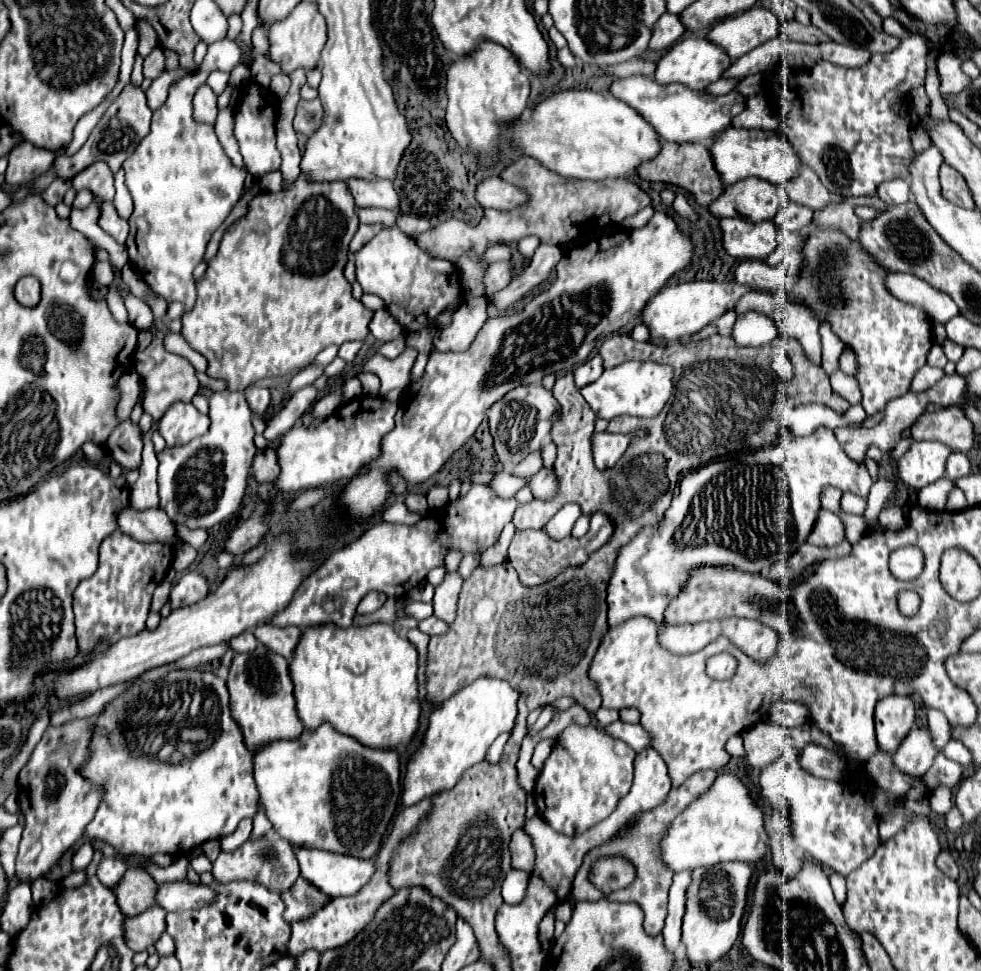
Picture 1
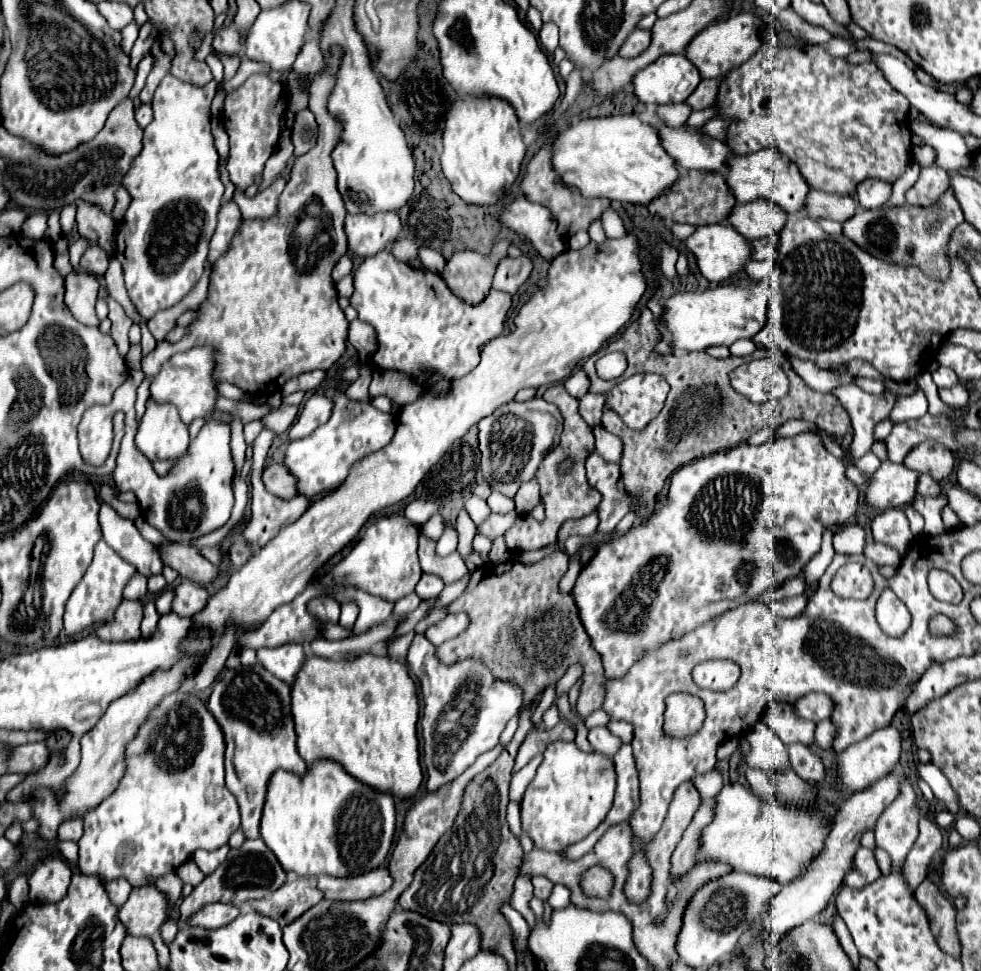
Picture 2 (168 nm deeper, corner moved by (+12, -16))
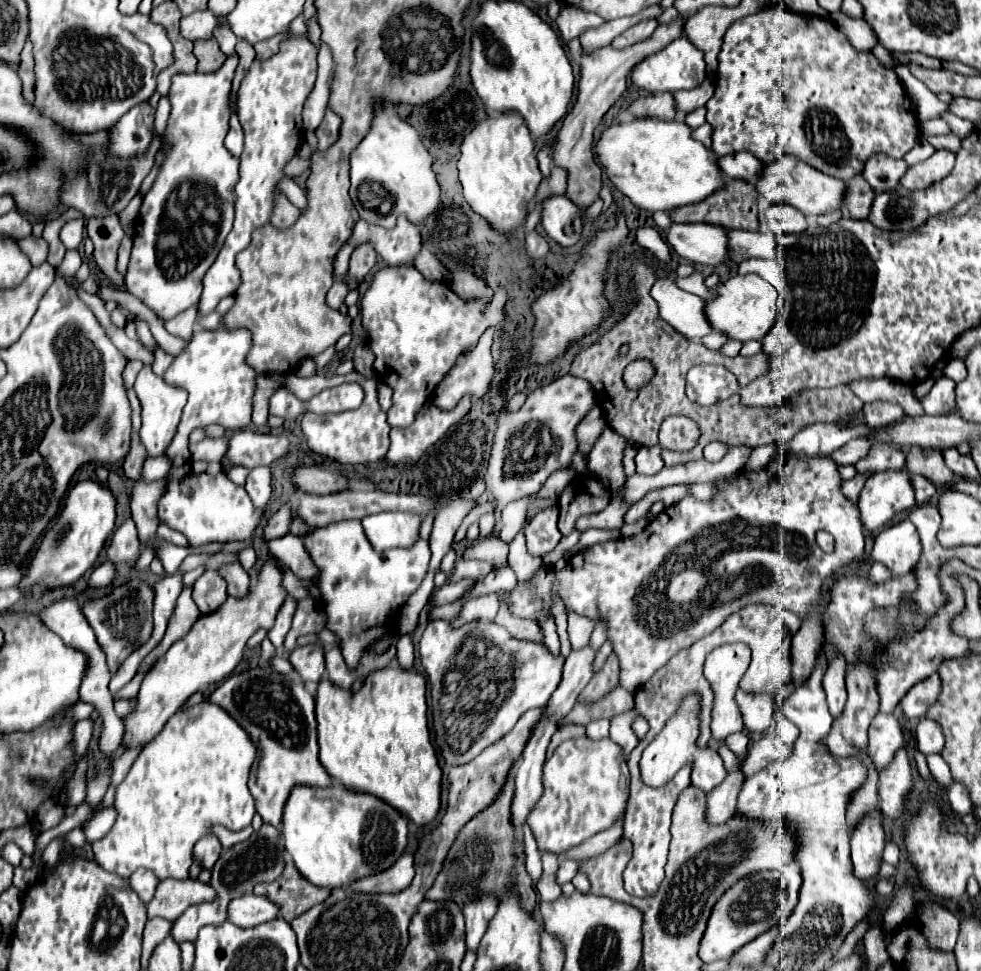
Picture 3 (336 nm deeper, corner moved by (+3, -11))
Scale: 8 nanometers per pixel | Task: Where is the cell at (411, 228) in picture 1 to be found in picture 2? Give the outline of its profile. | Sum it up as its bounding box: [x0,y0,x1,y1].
[419,246,445,274]

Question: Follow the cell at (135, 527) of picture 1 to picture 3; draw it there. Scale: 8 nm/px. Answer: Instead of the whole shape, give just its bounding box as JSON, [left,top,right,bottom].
[218,563,250,597]

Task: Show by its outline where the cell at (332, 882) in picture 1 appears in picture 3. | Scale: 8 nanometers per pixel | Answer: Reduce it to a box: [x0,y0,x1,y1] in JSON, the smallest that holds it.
[352,853,414,893]

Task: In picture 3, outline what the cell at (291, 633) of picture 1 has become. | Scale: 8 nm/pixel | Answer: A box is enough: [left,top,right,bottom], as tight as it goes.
[290,645,326,683]

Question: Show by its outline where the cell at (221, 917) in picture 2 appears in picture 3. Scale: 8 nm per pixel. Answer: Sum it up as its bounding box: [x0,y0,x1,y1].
[228,893,278,927]

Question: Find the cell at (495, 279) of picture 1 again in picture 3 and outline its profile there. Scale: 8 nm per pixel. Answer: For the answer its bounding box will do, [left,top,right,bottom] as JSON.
[526,231,548,259]

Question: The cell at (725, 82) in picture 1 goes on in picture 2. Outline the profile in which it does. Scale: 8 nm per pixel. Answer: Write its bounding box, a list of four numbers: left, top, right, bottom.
[657,104,691,128]

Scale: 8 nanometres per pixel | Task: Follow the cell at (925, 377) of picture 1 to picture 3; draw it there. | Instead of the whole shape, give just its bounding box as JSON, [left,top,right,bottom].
[854,443,906,473]

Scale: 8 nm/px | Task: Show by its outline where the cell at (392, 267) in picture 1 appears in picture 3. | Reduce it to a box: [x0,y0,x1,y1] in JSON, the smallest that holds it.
[360,265,508,427]

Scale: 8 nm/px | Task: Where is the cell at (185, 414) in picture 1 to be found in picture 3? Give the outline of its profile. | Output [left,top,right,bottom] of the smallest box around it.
[134,365,188,457]

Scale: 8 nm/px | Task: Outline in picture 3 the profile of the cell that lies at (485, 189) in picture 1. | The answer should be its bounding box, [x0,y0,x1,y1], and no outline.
[540,195,584,247]

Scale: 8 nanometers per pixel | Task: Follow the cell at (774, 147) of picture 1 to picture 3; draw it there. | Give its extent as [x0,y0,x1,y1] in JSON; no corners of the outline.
[756,155,846,215]

